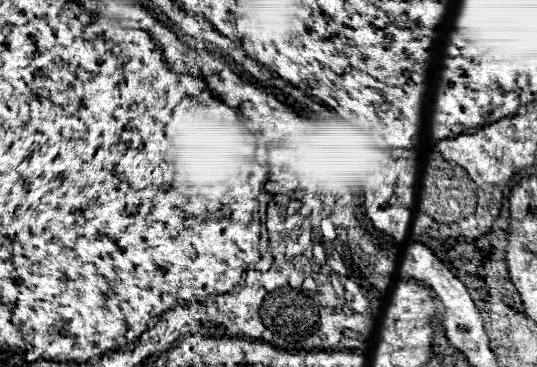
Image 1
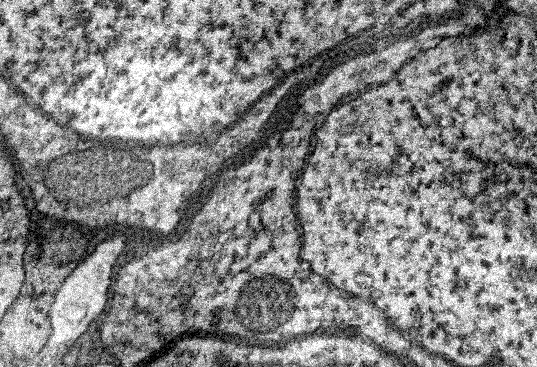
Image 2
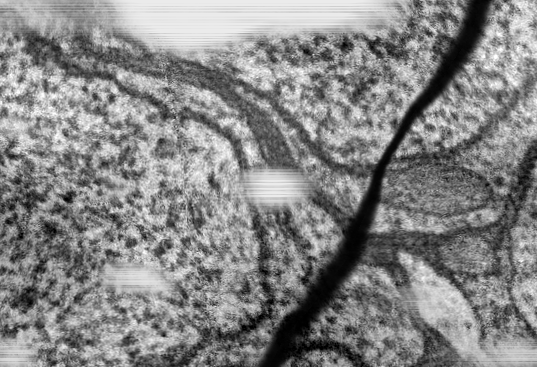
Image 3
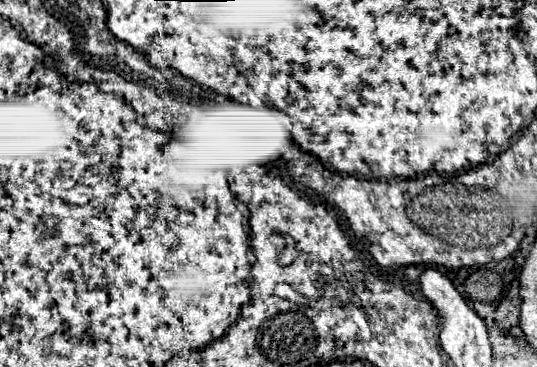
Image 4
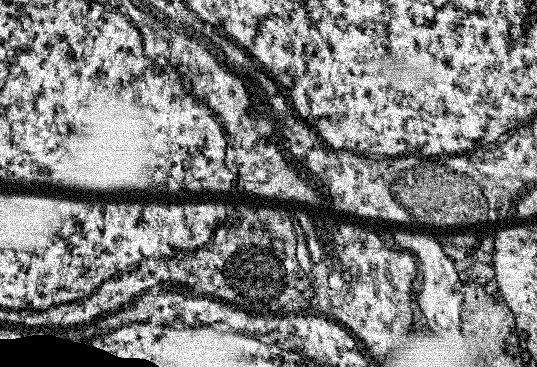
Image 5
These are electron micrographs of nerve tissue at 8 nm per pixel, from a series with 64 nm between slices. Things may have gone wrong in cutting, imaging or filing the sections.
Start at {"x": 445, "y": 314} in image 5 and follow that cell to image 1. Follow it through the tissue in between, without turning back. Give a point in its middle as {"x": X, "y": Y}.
{"x": 416, "y": 262}

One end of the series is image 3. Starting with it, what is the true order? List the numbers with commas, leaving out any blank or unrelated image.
3, 2, 4, 5, 1

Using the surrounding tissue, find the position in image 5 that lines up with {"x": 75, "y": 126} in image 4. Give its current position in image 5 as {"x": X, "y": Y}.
{"x": 84, "y": 46}

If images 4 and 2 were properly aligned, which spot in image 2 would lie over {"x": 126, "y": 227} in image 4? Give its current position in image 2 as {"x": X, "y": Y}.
{"x": 415, "y": 185}

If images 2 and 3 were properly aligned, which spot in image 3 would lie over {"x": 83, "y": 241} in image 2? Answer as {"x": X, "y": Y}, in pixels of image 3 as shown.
{"x": 444, "y": 251}

